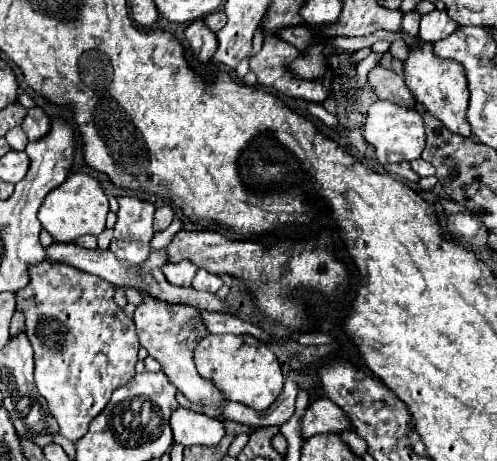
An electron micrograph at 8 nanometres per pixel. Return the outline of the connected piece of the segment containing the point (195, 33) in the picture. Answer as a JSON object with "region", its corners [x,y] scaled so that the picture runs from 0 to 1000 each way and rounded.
{"region":[[[398,41],[398,46],[390,46],[390,50],[382,50],[374,59],[374,85],[382,93],[382,106],[386,106],[390,124],[402,137],[423,132],[423,124],[439,106],[439,80],[435,80],[435,72],[423,67],[406,41]]]}

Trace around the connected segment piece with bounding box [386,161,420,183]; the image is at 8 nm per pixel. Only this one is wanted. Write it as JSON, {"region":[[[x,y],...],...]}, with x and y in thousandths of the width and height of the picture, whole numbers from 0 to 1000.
{"region":[[[813,349],[813,354],[785,354],[785,358],[777,358],[777,371],[789,375],[789,380],[801,380],[801,384],[809,384],[809,388],[833,393],[833,397],[845,393],[845,384],[829,371],[829,362],[825,362],[821,349]]]}

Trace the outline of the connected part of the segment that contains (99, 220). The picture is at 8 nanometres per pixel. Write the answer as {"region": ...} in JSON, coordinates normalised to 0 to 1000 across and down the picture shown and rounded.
{"region":[[[145,375],[121,406],[101,414],[76,458],[85,492],[117,523],[145,527],[165,510],[201,510],[213,497],[217,466],[217,427],[209,423],[205,401],[177,375]]]}

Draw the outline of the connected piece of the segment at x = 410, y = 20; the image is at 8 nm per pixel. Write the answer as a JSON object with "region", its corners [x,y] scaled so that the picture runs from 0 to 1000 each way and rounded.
{"region":[[[829,24],[829,28],[817,28],[809,50],[813,50],[813,54],[809,54],[809,67],[813,67],[813,72],[821,72],[821,76],[829,76],[829,80],[837,80],[837,76],[841,76],[845,28],[837,28],[837,24]]]}

